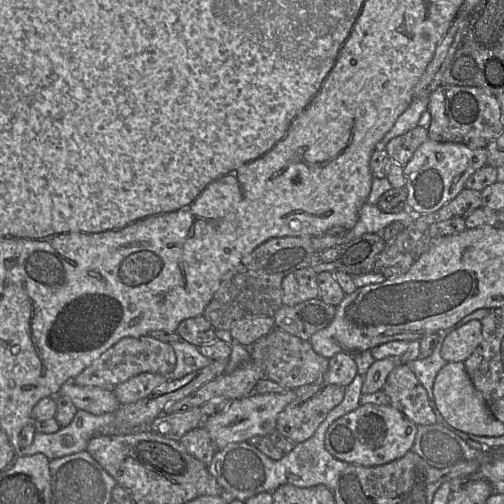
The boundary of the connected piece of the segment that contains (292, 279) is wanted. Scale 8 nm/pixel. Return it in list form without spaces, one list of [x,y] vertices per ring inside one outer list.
[[[312,268],[295,270],[283,278],[283,305],[295,306],[301,302],[318,297],[317,273]]]

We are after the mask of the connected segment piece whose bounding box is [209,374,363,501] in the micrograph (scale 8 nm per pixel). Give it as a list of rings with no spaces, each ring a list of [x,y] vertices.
[[[357,374],[353,381],[344,388],[344,398],[341,403],[327,414],[315,433],[304,442],[296,444],[281,459],[269,458],[249,441],[231,443],[219,449],[209,465],[209,470],[223,488],[224,495],[229,499],[246,501],[259,493],[273,492],[284,484],[292,484],[297,487],[311,487],[322,484],[333,491],[340,475],[349,464],[335,458],[328,452],[324,444],[325,433],[335,420],[361,405],[362,384],[363,376]]]

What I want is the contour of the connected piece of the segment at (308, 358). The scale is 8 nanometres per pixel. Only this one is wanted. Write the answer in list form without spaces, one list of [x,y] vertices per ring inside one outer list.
[[[274,328],[249,349],[251,360],[263,365],[265,377],[277,382],[287,390],[295,390],[322,381],[322,377],[328,369],[329,359],[315,352],[309,340],[303,340],[279,328]]]

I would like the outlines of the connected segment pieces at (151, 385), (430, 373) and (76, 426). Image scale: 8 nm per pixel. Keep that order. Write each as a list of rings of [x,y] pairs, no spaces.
[[[145,372],[118,384],[113,392],[119,403],[125,405],[149,396],[169,379],[169,376]]]
[[[444,340],[438,341],[432,354],[429,355],[427,358],[418,358],[416,360],[409,361],[407,362],[407,365],[416,375],[420,383],[425,387],[428,395],[429,404],[436,416],[437,422],[466,441],[470,439],[470,434],[460,431],[455,427],[453,427],[452,425],[450,425],[442,417],[440,411],[436,406],[435,399],[434,399],[433,385],[434,385],[435,378],[438,372],[440,371],[440,369],[447,363],[441,356],[443,342]]]
[[[85,410],[75,413],[71,423],[54,433],[36,431],[28,447],[22,448],[22,455],[44,454],[49,460],[85,451],[89,440],[96,435],[117,435],[134,433],[134,430],[118,429],[115,413],[94,415]]]

